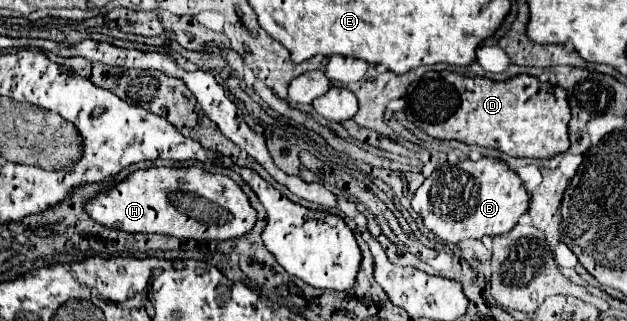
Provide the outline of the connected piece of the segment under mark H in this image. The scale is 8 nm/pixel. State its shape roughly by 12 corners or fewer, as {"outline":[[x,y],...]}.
{"outline":[[198,166],[138,170],[90,200],[96,222],[196,242],[258,212]]}

